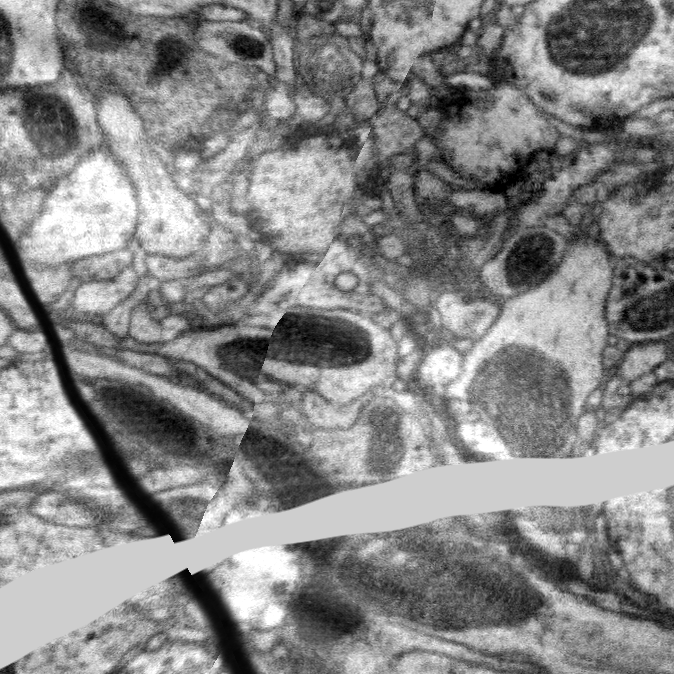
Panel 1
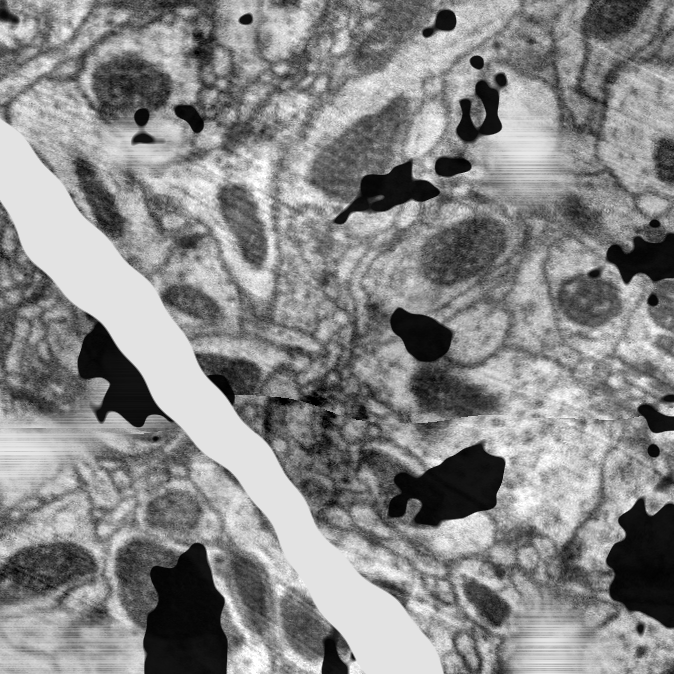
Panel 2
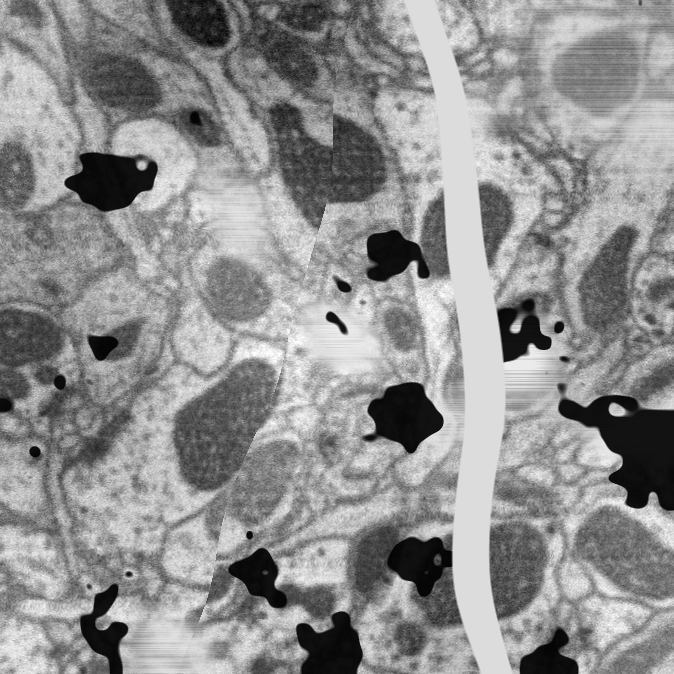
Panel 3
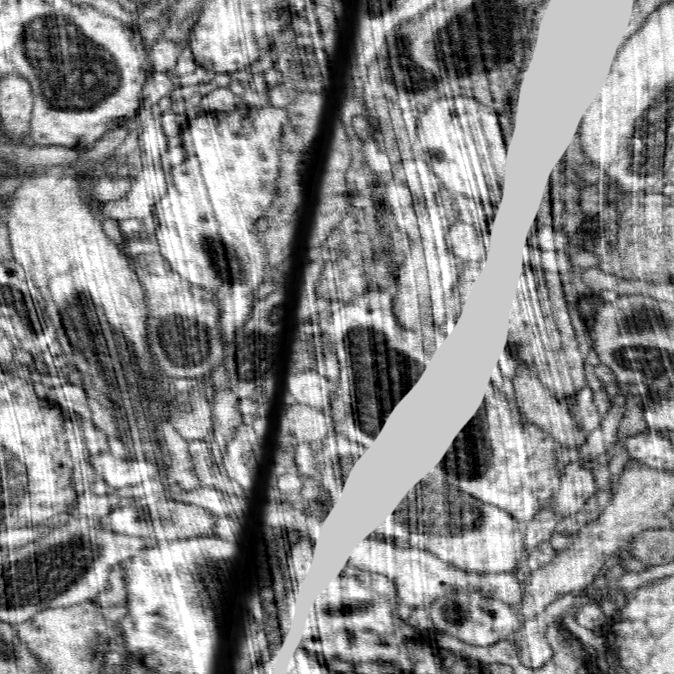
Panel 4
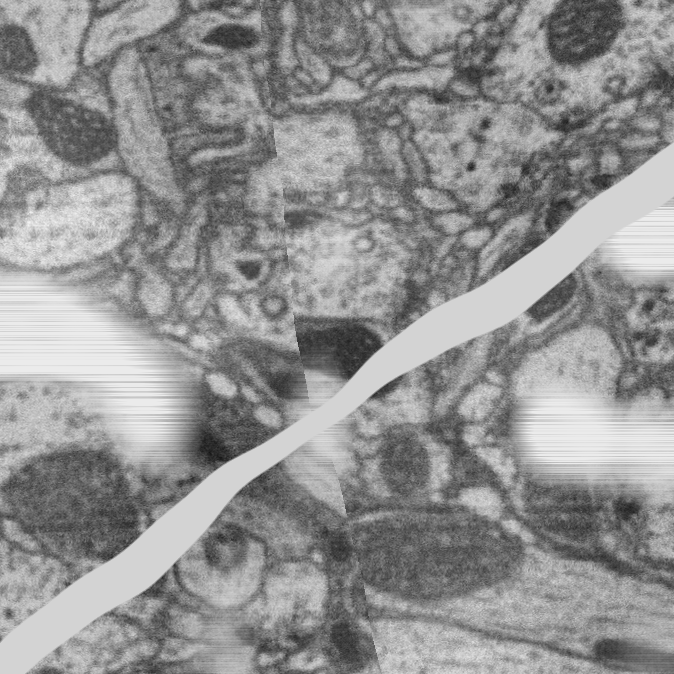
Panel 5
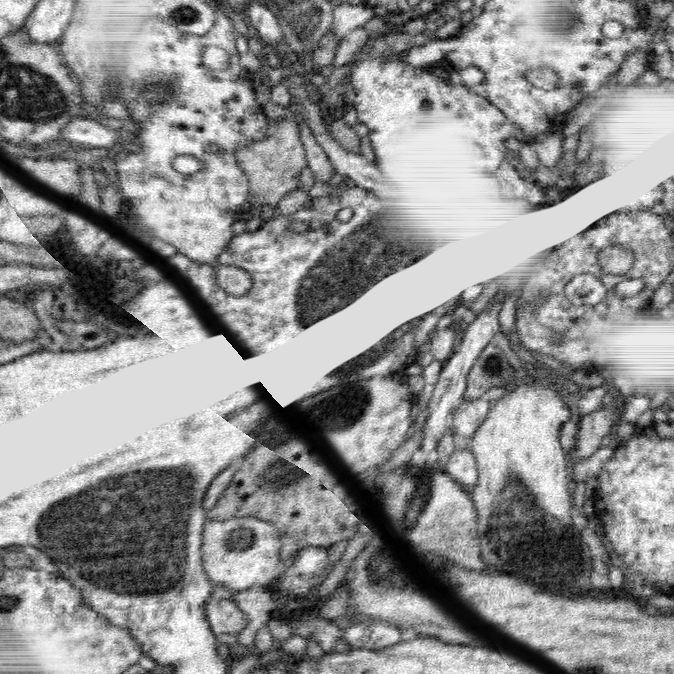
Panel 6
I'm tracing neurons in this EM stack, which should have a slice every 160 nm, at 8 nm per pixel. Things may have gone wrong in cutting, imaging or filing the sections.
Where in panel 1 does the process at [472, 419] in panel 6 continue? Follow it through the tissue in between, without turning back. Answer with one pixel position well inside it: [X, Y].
[442, 363]

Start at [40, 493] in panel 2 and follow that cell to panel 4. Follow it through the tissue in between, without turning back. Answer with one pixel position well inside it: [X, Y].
[117, 473]

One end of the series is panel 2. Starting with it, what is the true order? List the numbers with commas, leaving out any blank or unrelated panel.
2, 3, 4, 1, 5, 6

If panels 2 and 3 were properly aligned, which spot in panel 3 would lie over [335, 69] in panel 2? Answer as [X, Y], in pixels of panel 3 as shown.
[362, 70]

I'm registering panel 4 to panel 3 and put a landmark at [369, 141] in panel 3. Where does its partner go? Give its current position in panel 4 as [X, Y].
[302, 153]

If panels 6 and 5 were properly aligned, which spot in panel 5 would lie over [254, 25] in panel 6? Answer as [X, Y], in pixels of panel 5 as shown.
[275, 13]

